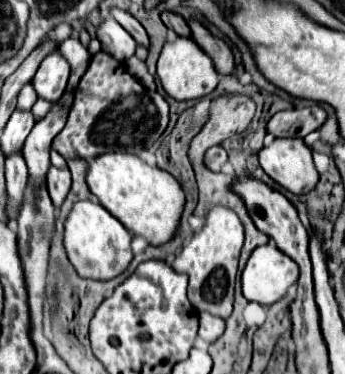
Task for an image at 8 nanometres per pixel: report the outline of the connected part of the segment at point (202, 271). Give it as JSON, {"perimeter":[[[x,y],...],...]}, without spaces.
{"perimeter":[[[213,207],[207,215],[205,227],[193,235],[189,245],[175,257],[173,269],[189,277],[189,301],[197,311],[213,313],[227,319],[233,311],[233,293],[239,253],[243,247],[243,225],[239,217],[227,207]]]}

